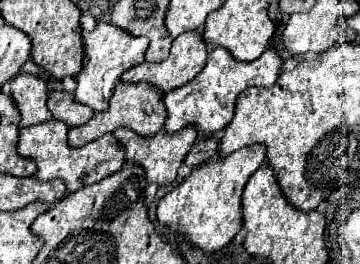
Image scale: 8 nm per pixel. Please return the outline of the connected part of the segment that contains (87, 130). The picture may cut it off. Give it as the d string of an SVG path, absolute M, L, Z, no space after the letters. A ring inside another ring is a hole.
M117 83L113 97L111 97L111 105L107 111L95 113L85 125L77 127L77 129L69 129L69 145L71 147L81 147L105 133L113 133L117 127L129 127L133 131L137 131L139 135L155 135L157 131L163 128L166 109L163 105L163 93L151 85L151 83Z

